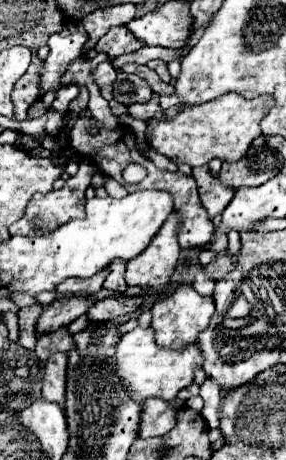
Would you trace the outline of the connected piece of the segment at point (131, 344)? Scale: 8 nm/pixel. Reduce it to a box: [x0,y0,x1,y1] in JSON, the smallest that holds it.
[115,327,205,399]

